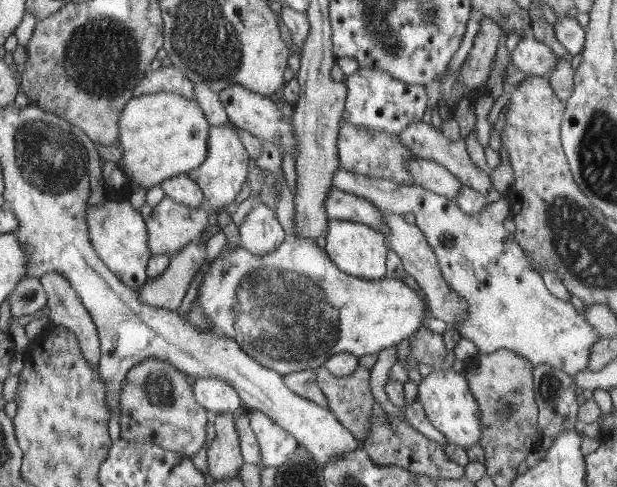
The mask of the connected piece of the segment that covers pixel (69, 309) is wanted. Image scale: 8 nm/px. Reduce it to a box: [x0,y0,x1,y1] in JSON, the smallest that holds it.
[40,272,101,376]

